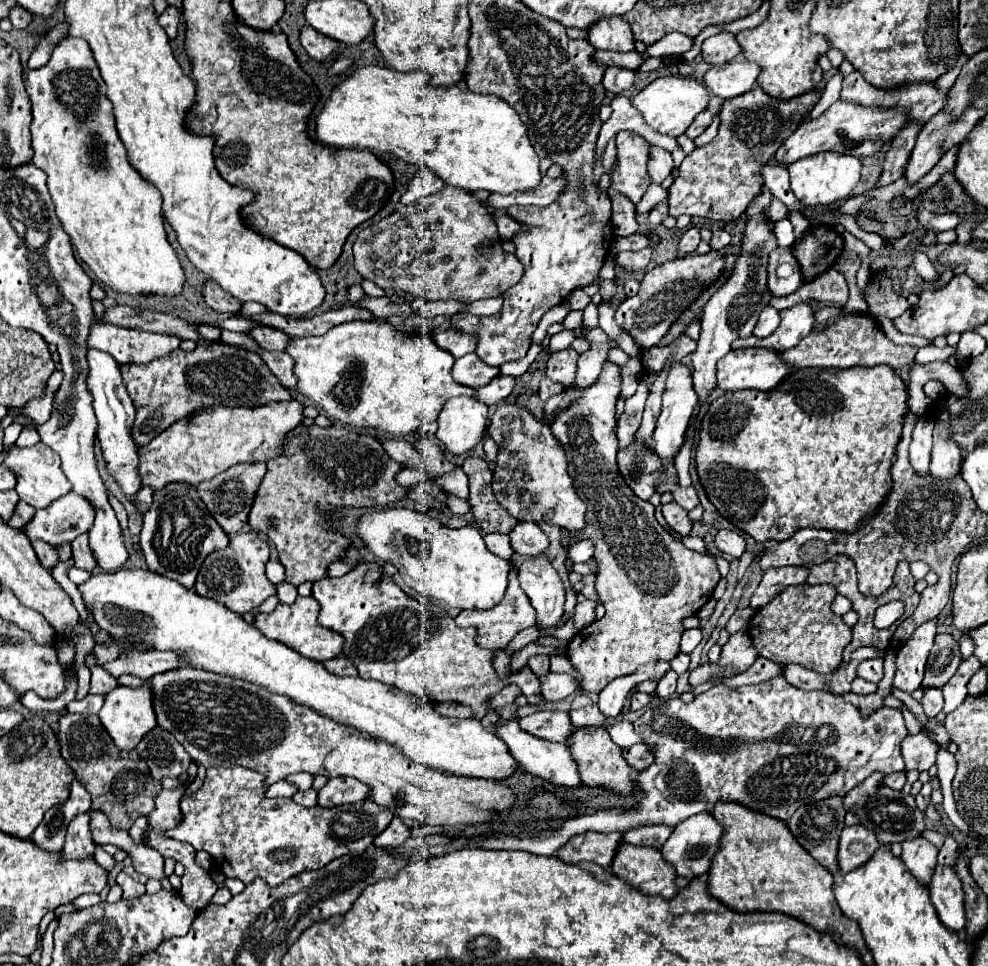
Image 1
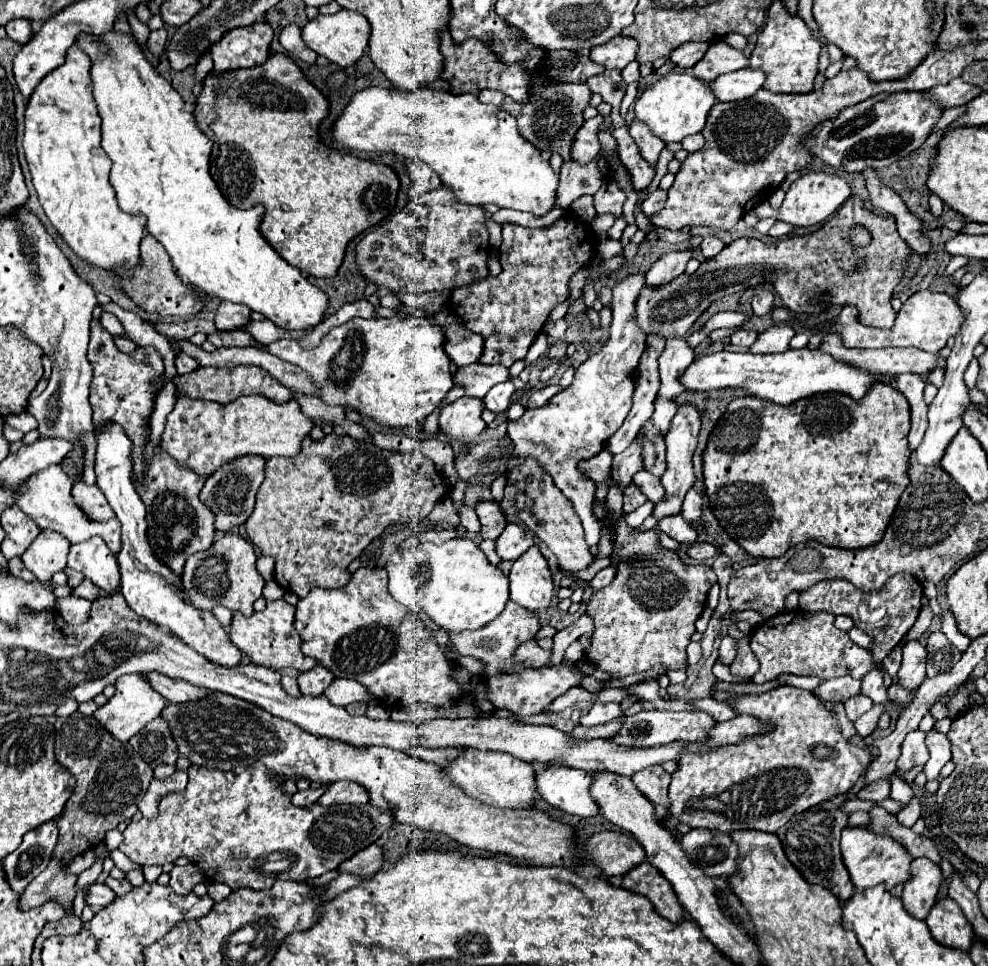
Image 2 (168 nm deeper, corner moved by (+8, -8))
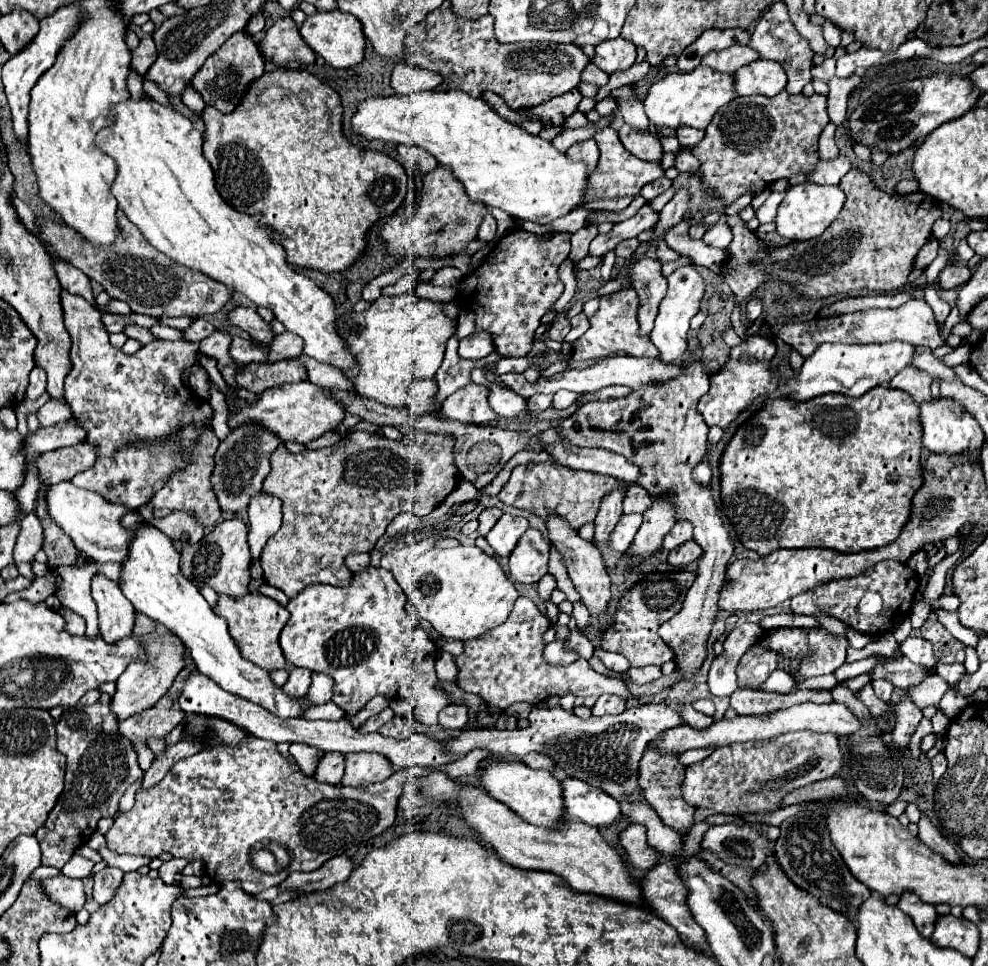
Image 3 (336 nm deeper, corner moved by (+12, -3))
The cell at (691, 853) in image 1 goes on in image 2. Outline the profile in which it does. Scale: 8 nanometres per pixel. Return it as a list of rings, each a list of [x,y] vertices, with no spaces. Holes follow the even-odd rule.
[[[695,828],[681,836],[681,846],[689,854],[691,862],[701,866],[705,874],[729,878],[739,872],[739,850],[729,834],[709,828]]]

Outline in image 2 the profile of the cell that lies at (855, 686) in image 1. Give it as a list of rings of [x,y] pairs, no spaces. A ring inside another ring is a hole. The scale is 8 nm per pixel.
[[[863,694],[853,696],[853,698],[849,698],[849,700],[845,702],[847,718],[849,718],[849,720],[857,720],[857,718],[859,718],[859,716],[863,716],[867,710],[871,710],[871,706],[873,706],[871,698],[865,698]]]

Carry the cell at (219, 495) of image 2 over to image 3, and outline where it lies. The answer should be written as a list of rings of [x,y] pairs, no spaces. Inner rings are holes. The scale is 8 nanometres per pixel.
[[[255,425],[235,429],[233,433],[229,433],[225,441],[219,443],[219,449],[215,453],[215,469],[211,475],[211,485],[223,513],[237,515],[239,511],[249,507],[249,501],[257,493],[261,493],[263,479],[269,475],[269,457],[279,443],[281,441],[273,433],[269,433],[267,429],[259,429]]]

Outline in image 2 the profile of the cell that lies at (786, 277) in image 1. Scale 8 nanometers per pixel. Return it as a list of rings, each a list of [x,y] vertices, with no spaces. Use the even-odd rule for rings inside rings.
[[[763,290],[761,294],[757,294],[757,296],[753,298],[753,314],[755,314],[755,316],[765,316],[765,314],[769,314],[771,308],[773,308],[773,300],[775,300],[773,292]]]

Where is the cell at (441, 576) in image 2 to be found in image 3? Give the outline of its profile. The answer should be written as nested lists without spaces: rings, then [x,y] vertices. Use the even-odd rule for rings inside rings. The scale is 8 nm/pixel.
[[[475,545],[451,549],[433,547],[413,559],[395,581],[401,585],[407,601],[417,607],[421,619],[427,619],[441,637],[459,641],[479,637],[503,623],[513,609],[513,601],[519,597],[499,563]]]

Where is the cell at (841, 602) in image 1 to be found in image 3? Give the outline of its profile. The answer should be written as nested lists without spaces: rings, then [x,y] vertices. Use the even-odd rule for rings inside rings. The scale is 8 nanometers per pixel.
[[[845,625],[845,637],[849,639],[849,645],[851,645],[851,647],[855,647],[855,649],[861,649],[861,647],[865,647],[865,645],[871,641],[871,637],[869,637],[869,635],[859,633],[859,631],[857,631],[857,629],[853,629],[851,625]]]

